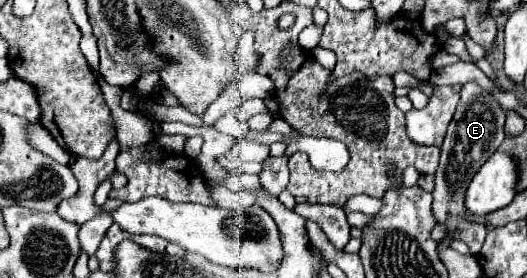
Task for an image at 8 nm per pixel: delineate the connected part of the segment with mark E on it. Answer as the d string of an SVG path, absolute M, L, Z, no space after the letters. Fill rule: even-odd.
M465 83L461 87L461 99L457 105L457 111L453 115L453 121L449 123L443 147L441 147L441 161L435 175L435 191L433 191L433 213L441 225L447 225L455 229L457 233L449 235L451 239L465 241L471 249L481 247L481 237L485 237L485 227L475 225L471 221L465 221L465 189L469 187L473 175L477 169L499 149L501 141L505 139L503 127L505 127L505 109L495 101L495 97L479 87L477 83Z

